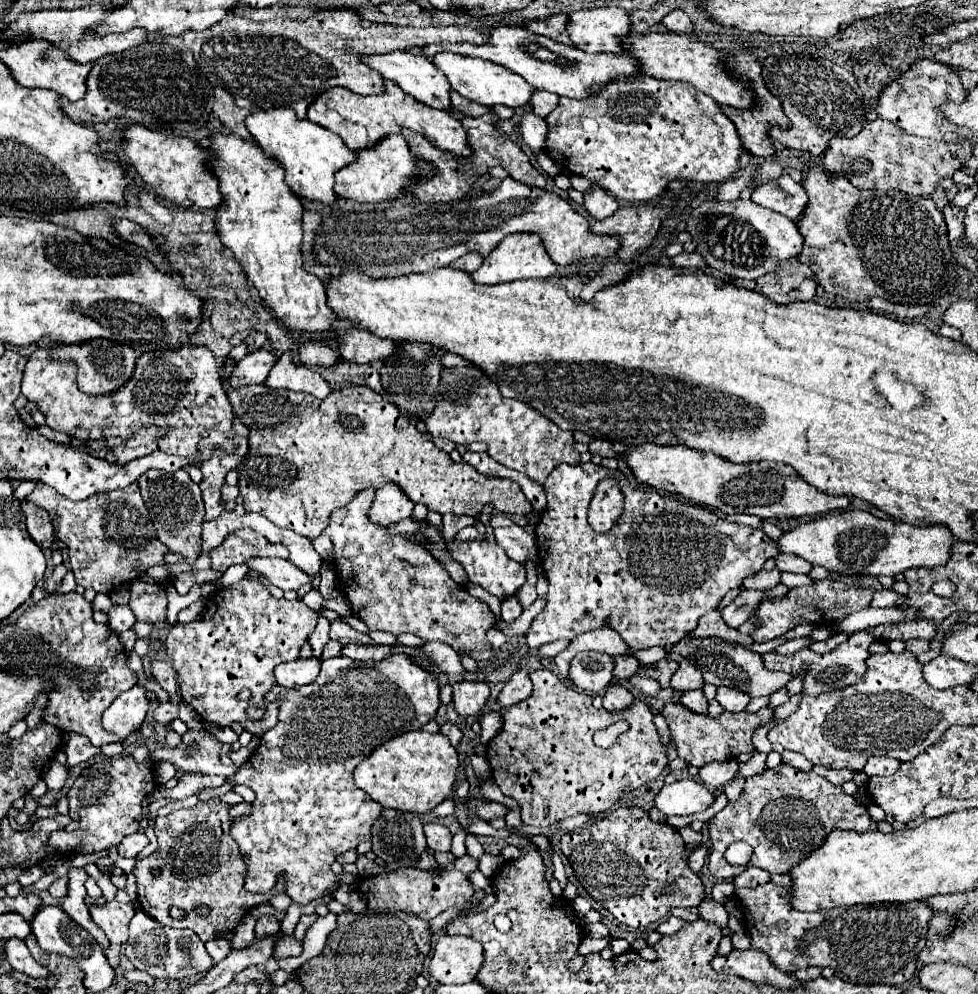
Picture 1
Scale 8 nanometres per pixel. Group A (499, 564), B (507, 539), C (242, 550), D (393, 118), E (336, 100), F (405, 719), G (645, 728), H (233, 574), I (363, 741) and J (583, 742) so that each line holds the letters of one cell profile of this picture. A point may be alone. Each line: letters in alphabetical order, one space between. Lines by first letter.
A
B
C
D E
F I
G J
H

